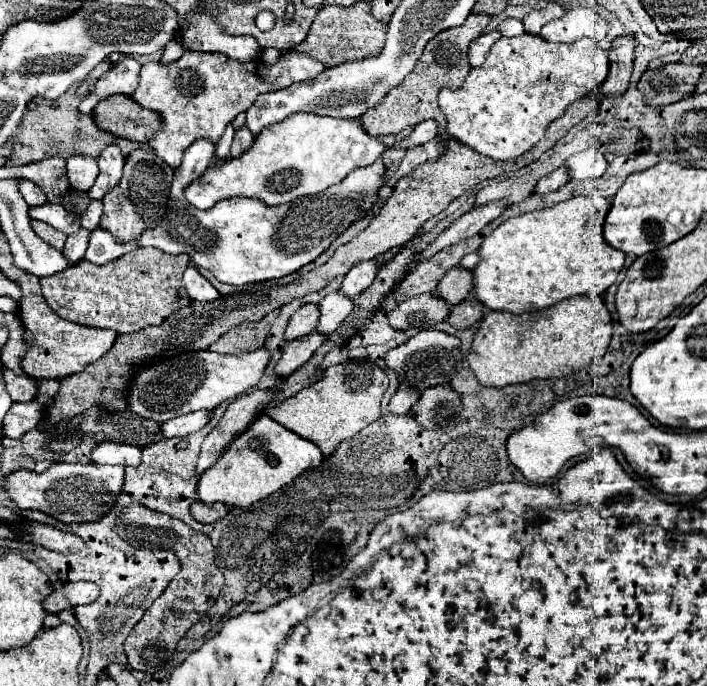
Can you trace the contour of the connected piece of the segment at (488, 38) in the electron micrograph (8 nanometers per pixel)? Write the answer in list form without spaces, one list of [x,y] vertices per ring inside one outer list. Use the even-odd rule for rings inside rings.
[[[491,31],[491,33],[479,35],[479,37],[471,43],[471,47],[469,47],[469,63],[471,63],[471,67],[481,67],[481,65],[483,65],[485,57],[487,57],[487,53],[489,53],[489,49],[491,49],[491,45],[493,45],[497,39],[501,39],[501,33],[499,33],[499,31]]]

